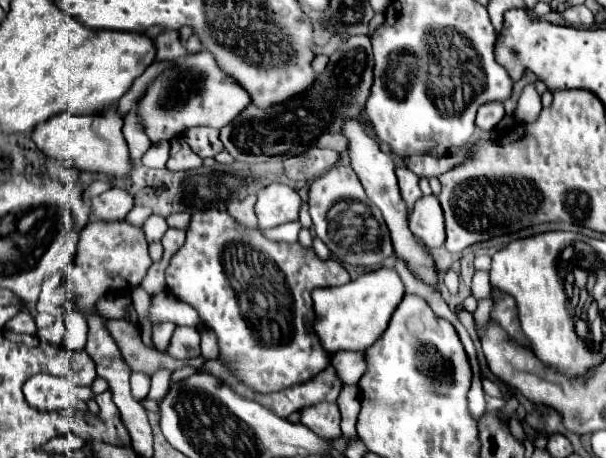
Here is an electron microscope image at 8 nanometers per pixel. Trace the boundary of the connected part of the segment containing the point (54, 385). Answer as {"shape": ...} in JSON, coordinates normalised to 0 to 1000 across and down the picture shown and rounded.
{"shape":[[[84,817],[51,821],[38,843],[38,860],[48,886],[81,900],[114,891],[120,873],[120,847],[114,834]]]}

